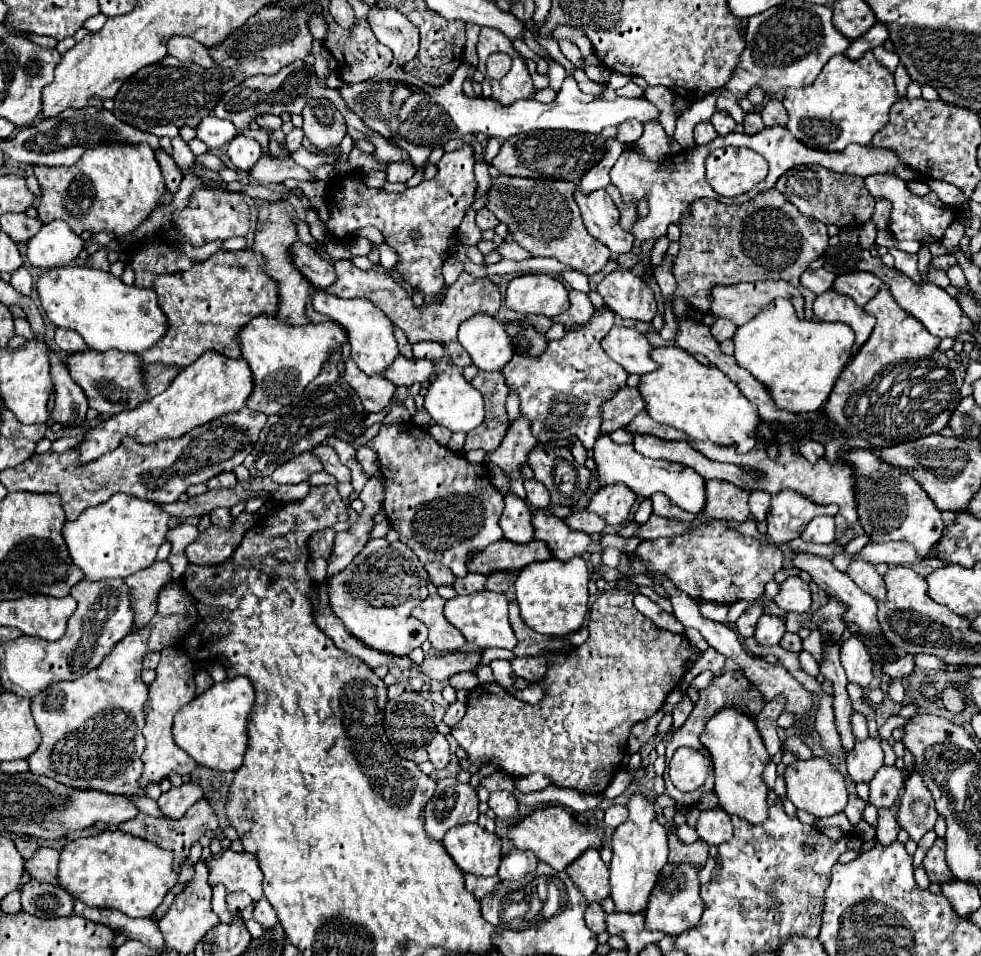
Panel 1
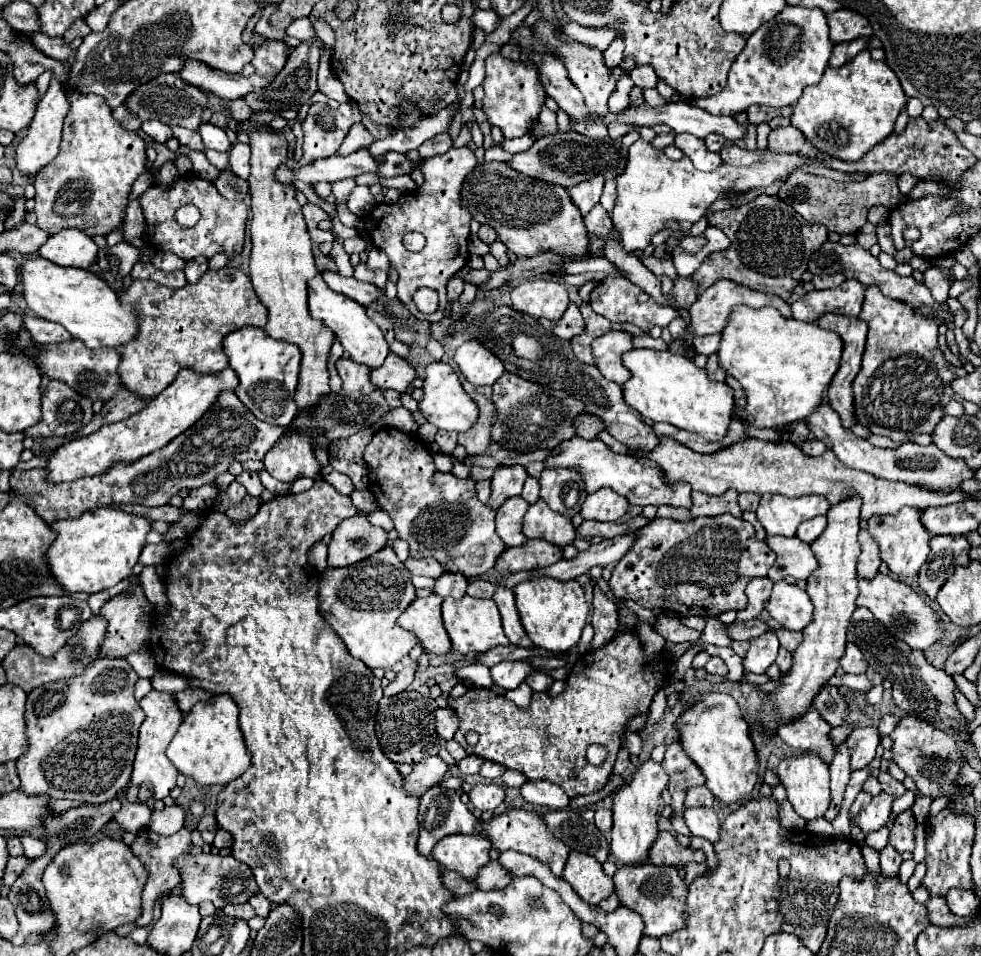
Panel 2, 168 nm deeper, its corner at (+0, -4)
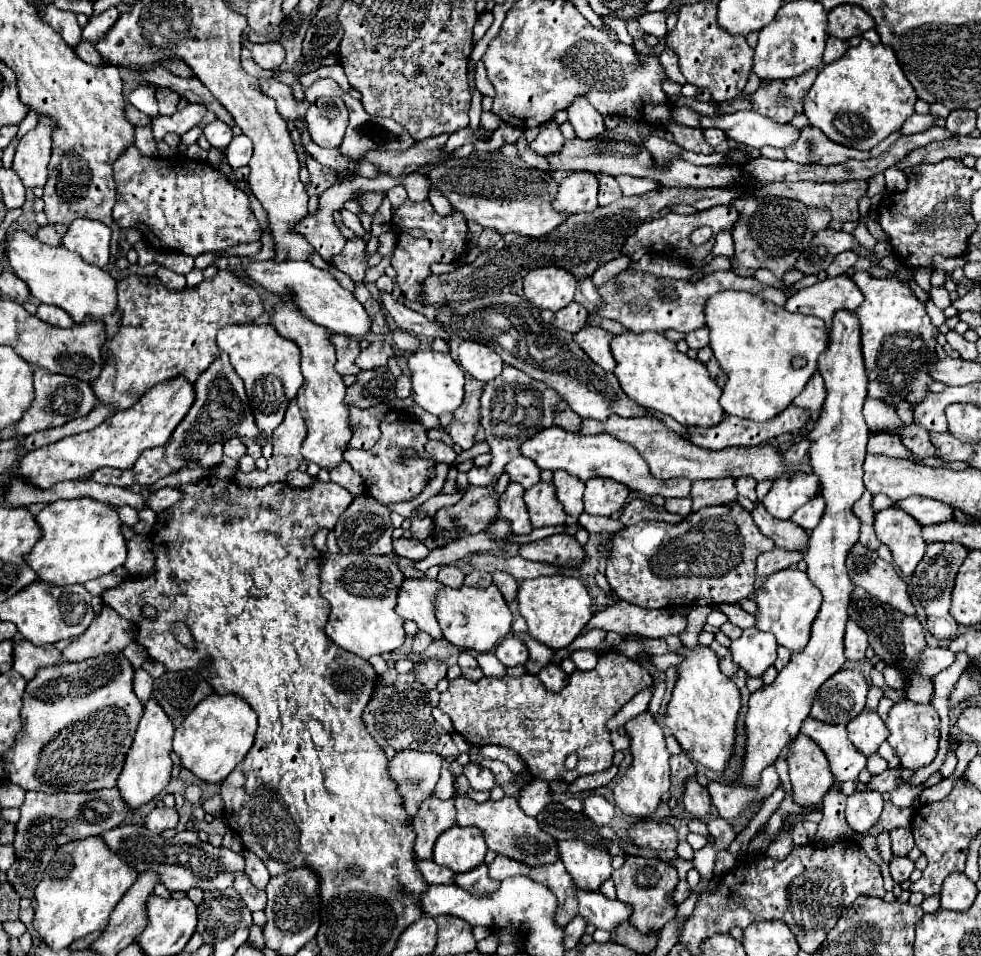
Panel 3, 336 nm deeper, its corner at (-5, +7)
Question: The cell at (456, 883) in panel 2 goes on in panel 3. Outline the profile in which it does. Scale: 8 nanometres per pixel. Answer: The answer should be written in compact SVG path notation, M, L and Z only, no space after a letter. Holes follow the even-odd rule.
M417 860L415 866L427 884L453 884L455 874L449 872L449 868L441 868L433 860Z

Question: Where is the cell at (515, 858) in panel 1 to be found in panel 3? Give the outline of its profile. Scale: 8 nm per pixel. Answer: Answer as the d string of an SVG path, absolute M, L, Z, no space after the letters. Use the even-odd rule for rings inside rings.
M481 864L475 870L465 872L465 874L457 874L453 878L453 882L457 886L461 886L463 890L467 890L469 894L473 894L473 896L483 896L483 894L495 892L499 888L497 880L489 880L489 876L487 876L487 864Z

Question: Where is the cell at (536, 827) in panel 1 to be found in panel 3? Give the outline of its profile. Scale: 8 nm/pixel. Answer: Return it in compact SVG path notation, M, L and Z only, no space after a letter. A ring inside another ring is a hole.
M457 792L453 796L453 800L455 800L455 808L457 808L455 824L457 826L475 826L475 828L479 828L483 832L487 848L493 850L495 854L501 854L501 856L507 856L511 860L523 862L527 866L551 864L551 862L555 862L559 858L557 856L557 842L553 840L553 836L549 836L547 832L543 832L539 828L537 820L531 818L531 816L527 816L519 808L517 800L505 796L499 802L487 800L483 804L477 804L469 796L461 796Z

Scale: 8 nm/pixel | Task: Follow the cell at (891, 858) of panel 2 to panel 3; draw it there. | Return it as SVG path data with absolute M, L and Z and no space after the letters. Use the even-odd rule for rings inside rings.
M893 856L891 864L889 864L889 870L891 870L891 876L893 876L895 884L901 884L901 882L909 880L911 872L915 870L915 864L907 856Z

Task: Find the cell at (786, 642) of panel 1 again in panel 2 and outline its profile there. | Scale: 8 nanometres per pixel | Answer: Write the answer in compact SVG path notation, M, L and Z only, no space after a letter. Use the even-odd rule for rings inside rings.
M780 647L778 657L776 657L776 663L778 663L778 667L780 667L780 671L782 671L782 673L788 673L788 671L790 671L790 667L792 667L792 653L790 653L790 651L786 651L784 647Z

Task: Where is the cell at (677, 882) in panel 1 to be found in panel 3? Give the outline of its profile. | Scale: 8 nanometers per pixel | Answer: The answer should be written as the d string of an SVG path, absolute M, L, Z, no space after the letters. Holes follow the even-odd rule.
M627 856L623 868L613 872L613 882L617 890L617 900L629 904L633 908L629 922L639 930L639 932L649 932L649 930L661 930L665 922L669 922L675 916L675 908L671 904L671 894L673 888L677 886L677 870L671 868L667 862L657 860L657 858L639 858L639 856Z

